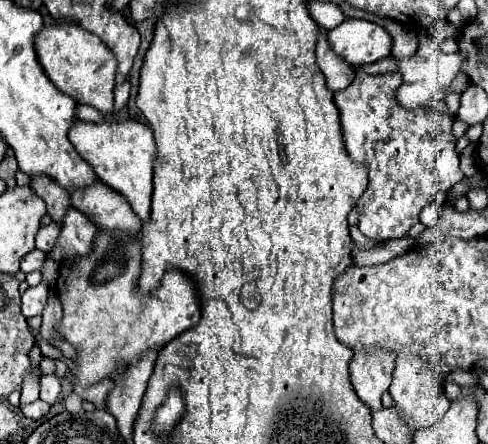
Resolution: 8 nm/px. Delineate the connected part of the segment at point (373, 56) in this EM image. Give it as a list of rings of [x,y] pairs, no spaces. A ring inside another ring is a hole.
[[[344,19],[338,27],[328,31],[328,39],[332,49],[354,67],[376,63],[392,51],[390,35],[366,19]]]

